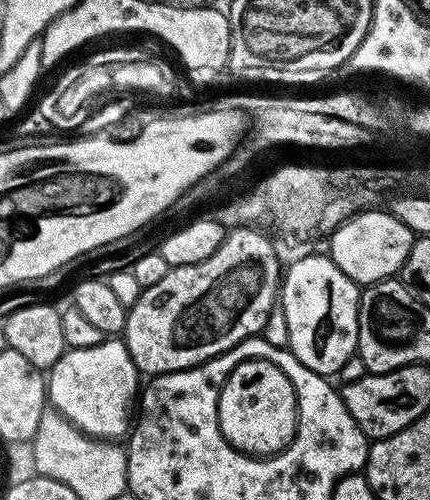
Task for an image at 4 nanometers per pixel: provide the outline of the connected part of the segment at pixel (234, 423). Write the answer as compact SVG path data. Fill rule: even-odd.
M271 358L246 359L236 364L219 388L219 429L233 448L246 455L267 457L280 454L292 443L299 422L296 390Z

